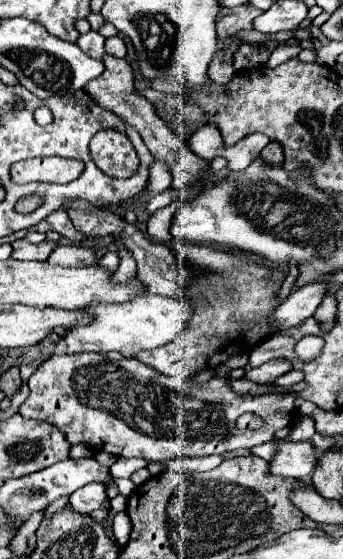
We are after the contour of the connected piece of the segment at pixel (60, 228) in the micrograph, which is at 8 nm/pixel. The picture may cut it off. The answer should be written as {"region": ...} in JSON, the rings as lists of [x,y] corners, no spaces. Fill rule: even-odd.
{"region":[[[61,209],[49,213],[47,219],[43,219],[43,221],[35,227],[35,231],[43,231],[43,233],[47,233],[47,231],[57,231],[57,233],[65,235],[65,237],[71,239],[71,241],[83,241],[83,239],[85,239],[83,233],[79,233],[79,231],[73,227],[73,223],[69,223],[67,213],[61,211]]]}

